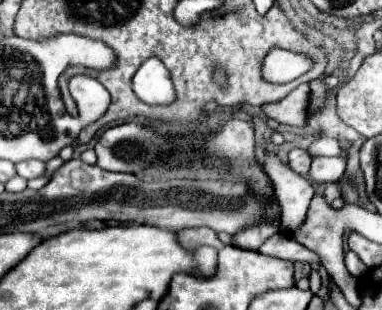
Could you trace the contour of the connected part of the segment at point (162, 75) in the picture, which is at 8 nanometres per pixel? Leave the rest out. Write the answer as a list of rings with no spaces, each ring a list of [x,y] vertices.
[[[149,57],[139,67],[133,77],[133,91],[149,105],[169,105],[177,97],[169,69],[157,57]]]

